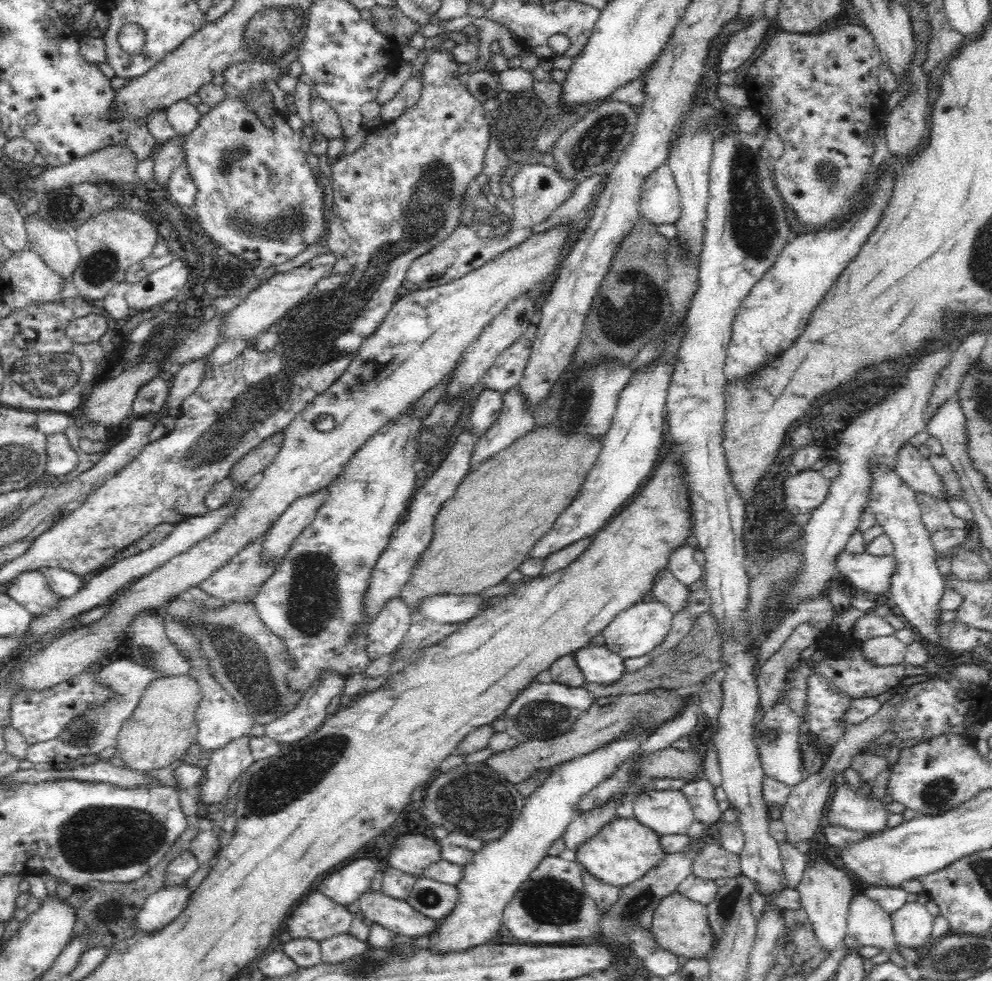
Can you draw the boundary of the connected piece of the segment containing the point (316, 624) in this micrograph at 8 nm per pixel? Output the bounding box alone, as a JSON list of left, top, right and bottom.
[252,408,422,696]

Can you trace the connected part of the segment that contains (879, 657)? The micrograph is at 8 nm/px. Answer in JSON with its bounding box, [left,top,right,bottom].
[859,634,907,667]

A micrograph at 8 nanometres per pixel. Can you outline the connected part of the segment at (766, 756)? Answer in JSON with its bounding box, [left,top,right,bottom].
[753,658,808,788]

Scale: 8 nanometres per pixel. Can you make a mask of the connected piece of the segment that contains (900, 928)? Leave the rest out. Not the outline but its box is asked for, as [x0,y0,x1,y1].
[891,902,932,950]

